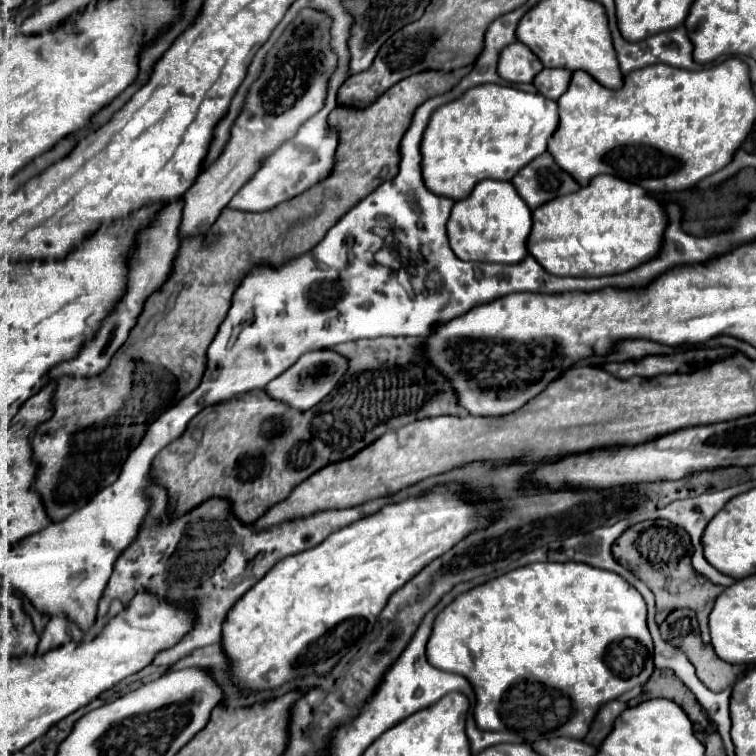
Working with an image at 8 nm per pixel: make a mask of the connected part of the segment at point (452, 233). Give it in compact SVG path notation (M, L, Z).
M481 181L473 193L457 201L451 209L447 223L449 245L453 253L463 261L491 261L491 263L519 263L527 257L527 237L531 233L531 209L523 205L519 193L511 183L503 181Z

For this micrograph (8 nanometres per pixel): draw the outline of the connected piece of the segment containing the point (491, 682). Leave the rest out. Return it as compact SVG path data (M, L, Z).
M575 561L531 563L531 565L519 567L515 571L509 571L501 577L495 577L495 579L471 589L469 593L459 595L451 605L447 605L437 615L435 625L433 625L433 633L427 643L427 657L429 657L431 665L435 665L437 669L459 673L469 679L469 683L475 689L475 695L477 695L475 721L477 721L479 729L509 731L509 733L523 737L523 741L527 741L527 743L541 741L547 737L563 737L563 735L571 737L571 739L583 739L589 733L597 711L605 703L619 699L623 693L631 691L637 685L645 685L647 679L651 677L651 673L655 671L653 639L647 629L647 603L643 601L643 597L637 593L637 589L633 585L627 585L627 581L623 581L617 573L611 573L605 569L595 569L591 565L583 565L583 563L575 563Z

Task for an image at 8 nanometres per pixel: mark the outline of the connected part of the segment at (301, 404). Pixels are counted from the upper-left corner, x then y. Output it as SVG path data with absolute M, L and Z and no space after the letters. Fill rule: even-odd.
M325 349L311 351L311 353L305 353L303 357L299 357L299 361L295 361L295 365L291 365L291 369L287 369L277 379L273 379L265 387L265 391L269 393L269 397L281 399L297 409L311 409L335 387L335 381L339 381L345 367L347 367L347 361L333 351L325 351Z

